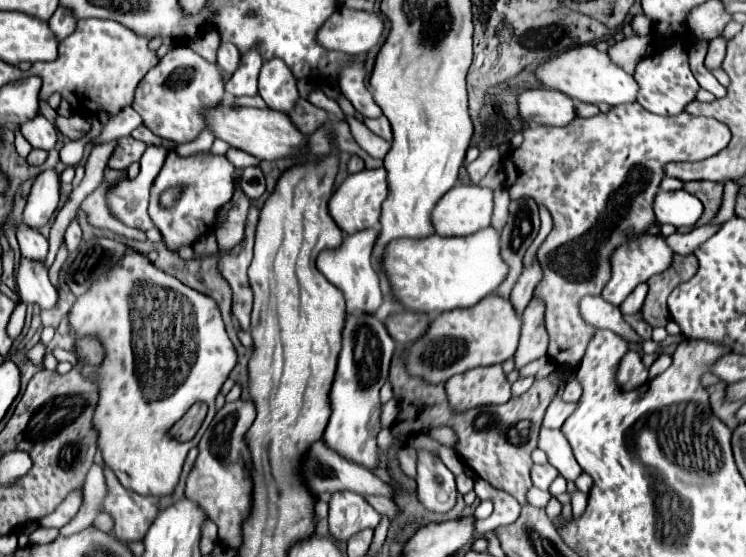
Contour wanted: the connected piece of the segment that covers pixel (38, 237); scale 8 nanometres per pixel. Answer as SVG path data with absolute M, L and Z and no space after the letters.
M20 225L16 231L20 251L28 259L44 259L48 255L48 239L38 231L26 225Z

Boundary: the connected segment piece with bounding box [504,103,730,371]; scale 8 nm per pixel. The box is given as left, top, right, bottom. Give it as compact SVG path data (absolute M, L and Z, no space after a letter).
M628 103L612 107L608 113L600 113L592 119L574 117L564 127L532 125L524 131L522 147L504 157L506 191L510 199L516 201L520 197L530 197L538 205L544 205L554 221L552 231L538 247L538 263L544 271L544 277L536 285L534 297L540 299L546 307L544 325L550 337L548 355L560 367L576 371L594 333L594 327L580 317L578 301L584 295L600 295L610 277L610 255L614 253L614 249L630 235L646 233L646 229L656 223L656 217L652 213L652 197L656 195L658 185L664 179L664 163L700 161L712 157L722 151L728 141L730 129L716 119L694 117L686 111L674 117L662 117L652 115L638 103Z

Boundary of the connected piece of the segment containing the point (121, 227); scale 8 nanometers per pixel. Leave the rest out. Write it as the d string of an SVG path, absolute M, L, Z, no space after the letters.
M103 181L95 191L84 199L82 211L88 215L88 221L90 221L94 227L108 229L108 231L114 231L114 233L118 233L118 235L144 241L146 235L144 235L142 231L136 231L136 229L132 229L132 227L126 227L124 223L120 223L120 221L116 221L116 219L112 217L112 213L110 213L108 207L106 207L105 195L108 187L109 183Z

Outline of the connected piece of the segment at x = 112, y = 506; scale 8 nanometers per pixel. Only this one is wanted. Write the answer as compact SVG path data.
M196 447L190 449L190 453L188 453L188 457L186 457L186 463L184 463L184 475L180 477L180 483L178 483L176 491L174 491L172 495L168 495L168 497L142 497L142 495L138 495L138 493L132 493L132 491L124 489L124 487L116 481L114 473L112 473L110 469L104 469L106 485L108 485L108 495L106 495L106 499L104 499L104 511L106 511L106 513L112 513L112 517L114 517L114 521L116 521L116 525L114 525L114 535L116 535L120 541L142 541L144 535L146 535L146 531L150 529L152 521L156 519L158 511L164 509L164 507L168 507L168 505L174 505L176 501L180 501L180 499L184 497L184 483L186 483L186 477L188 477L188 473L190 473L192 465L194 465L196 455L198 455L198 449L196 449Z

